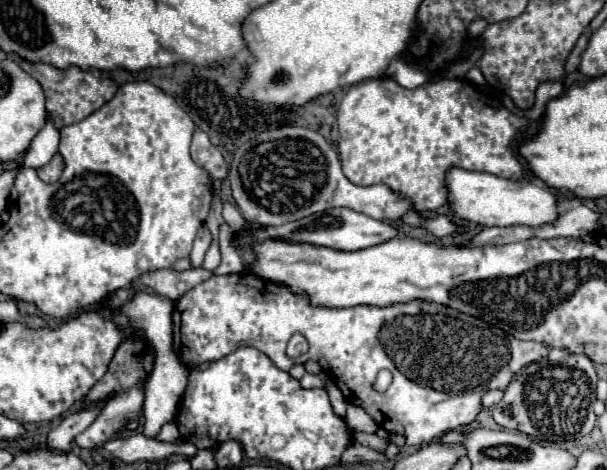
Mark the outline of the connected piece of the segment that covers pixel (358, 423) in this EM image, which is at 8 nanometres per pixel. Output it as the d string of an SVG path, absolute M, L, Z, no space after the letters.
M349 405L347 415L345 415L345 421L347 421L347 425L349 425L349 429L351 429L353 433L357 433L357 431L375 433L375 431L379 429L377 423L375 423L361 407L357 407L357 405Z

